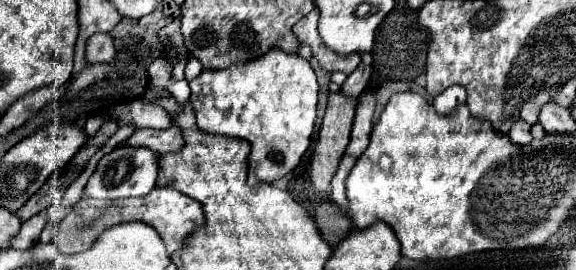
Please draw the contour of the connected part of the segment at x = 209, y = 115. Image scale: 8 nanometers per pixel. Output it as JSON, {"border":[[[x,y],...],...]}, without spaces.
{"border":[[[274,48],[254,62],[234,64],[224,70],[204,70],[198,78],[190,80],[190,88],[192,88],[190,102],[194,106],[200,130],[212,134],[226,134],[232,138],[244,138],[252,144],[248,166],[248,184],[252,188],[256,188],[260,182],[272,184],[284,178],[300,164],[312,140],[318,106],[318,82],[308,60],[300,58],[298,54],[286,54]]]}

